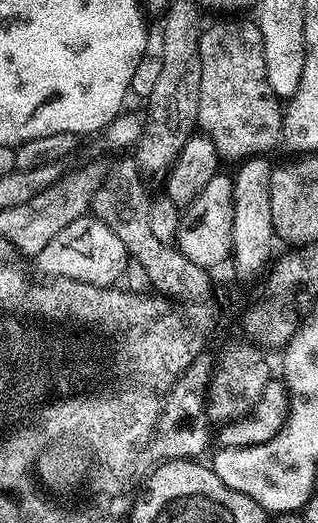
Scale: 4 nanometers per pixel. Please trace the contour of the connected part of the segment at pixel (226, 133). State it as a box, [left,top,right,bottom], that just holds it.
[197,16,284,164]

